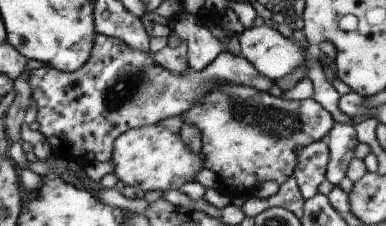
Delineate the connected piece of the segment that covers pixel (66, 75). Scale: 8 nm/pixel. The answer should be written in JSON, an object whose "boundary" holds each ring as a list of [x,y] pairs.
{"boundary":[[[96,33],[92,39],[92,46],[88,55],[88,58],[78,67],[76,70],[72,72],[64,72],[56,70],[52,67],[43,67],[39,69],[32,69],[28,74],[28,82],[30,83],[31,90],[31,100],[36,105],[36,117],[35,121],[38,122],[37,131],[42,134],[42,136],[46,140],[46,134],[52,134],[52,136],[56,136],[56,140],[58,140],[58,146],[52,148],[52,153],[58,157],[63,157],[68,161],[82,160],[82,166],[86,164],[95,165],[96,163],[105,163],[110,160],[112,143],[115,141],[115,138],[130,130],[132,128],[143,127],[146,125],[156,125],[156,122],[162,120],[162,118],[166,118],[168,116],[179,116],[181,112],[188,110],[189,106],[192,106],[192,103],[195,103],[198,99],[201,99],[201,96],[210,89],[217,87],[220,83],[224,81],[227,84],[236,83],[237,85],[251,86],[255,88],[257,91],[268,92],[270,87],[274,84],[270,79],[267,79],[264,75],[261,75],[244,57],[236,56],[232,53],[227,53],[226,51],[218,53],[213,61],[210,62],[206,68],[203,68],[201,71],[193,71],[192,69],[186,70],[186,72],[181,75],[175,75],[169,73],[168,70],[164,70],[161,66],[154,64],[153,60],[150,58],[148,53],[142,51],[135,51],[131,48],[128,48],[121,40],[118,40],[114,37],[109,37],[103,34]]]}

